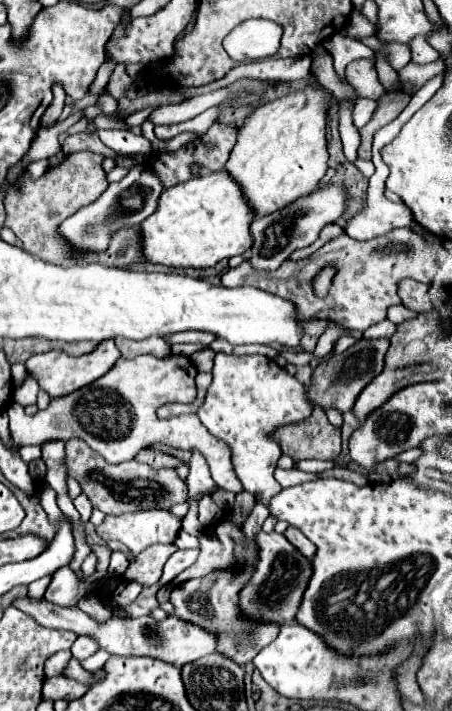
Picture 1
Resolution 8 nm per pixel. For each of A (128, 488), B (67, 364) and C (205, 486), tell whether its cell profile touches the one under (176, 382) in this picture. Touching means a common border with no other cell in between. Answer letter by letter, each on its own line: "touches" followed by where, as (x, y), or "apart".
A: touches (98, 452)
B: touches (89, 383)
C: touches (207, 463)

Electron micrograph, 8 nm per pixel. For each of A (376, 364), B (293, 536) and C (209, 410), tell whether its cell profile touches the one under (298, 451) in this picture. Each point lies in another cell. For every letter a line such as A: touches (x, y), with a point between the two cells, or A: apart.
A: touches (320, 407)
B: apart
C: touches (282, 426)

